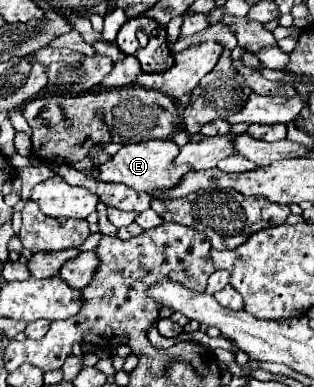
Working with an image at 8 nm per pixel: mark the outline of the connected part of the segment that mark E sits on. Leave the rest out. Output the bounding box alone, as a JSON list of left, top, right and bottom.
[97,139,189,191]

